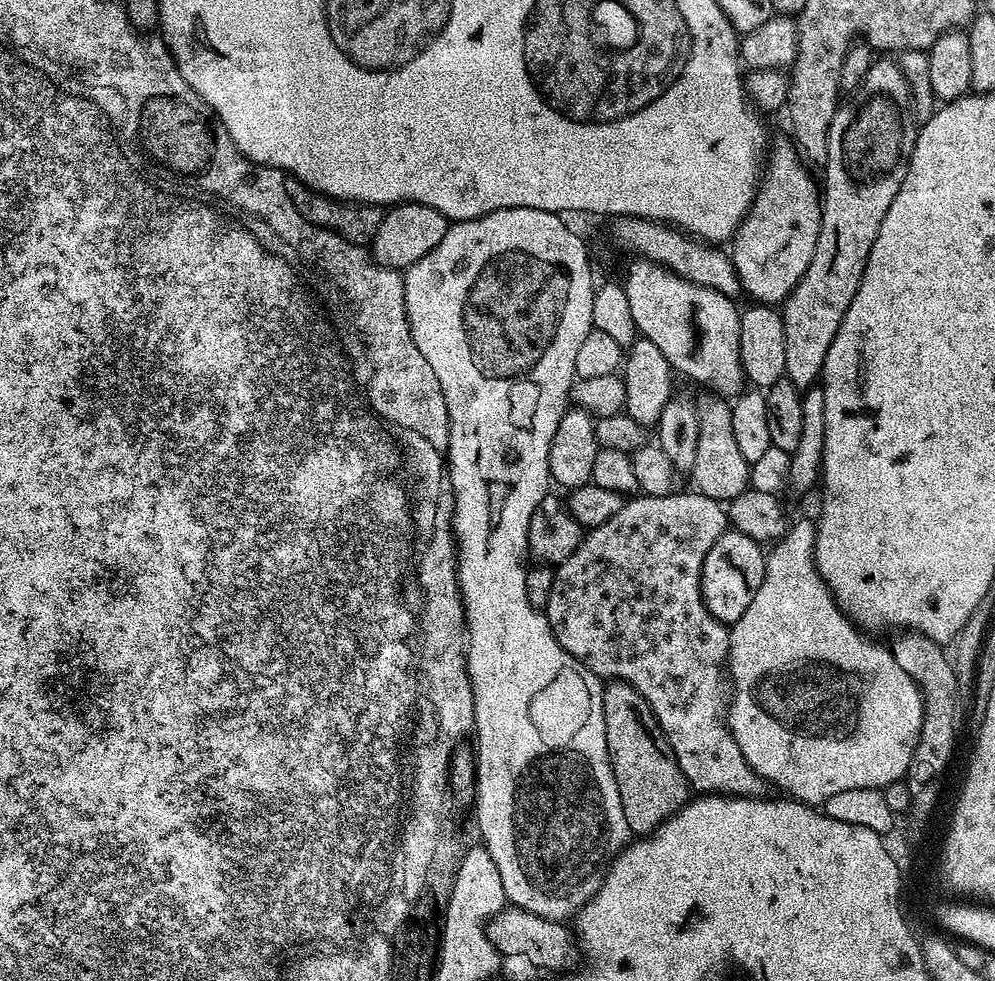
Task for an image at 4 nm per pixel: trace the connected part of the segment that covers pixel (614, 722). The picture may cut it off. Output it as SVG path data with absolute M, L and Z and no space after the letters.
M624 680L605 683L602 691L608 761L618 782L622 814L626 814L629 833L643 838L660 824L665 824L688 803L690 785L646 698L642 698L642 694L638 694L638 690Z

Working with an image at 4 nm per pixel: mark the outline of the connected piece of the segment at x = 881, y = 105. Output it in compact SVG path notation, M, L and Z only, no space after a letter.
M880 59L872 63L855 93L837 107L832 125L828 128L828 161L822 166L822 211L814 258L798 286L794 286L782 304L786 334L784 374L795 388L801 390L813 387L821 379L826 350L830 350L830 342L834 342L834 334L838 334L838 326L842 326L842 318L846 318L846 310L850 310L850 302L854 302L854 294L858 294L882 218L886 218L886 210L890 210L890 202L894 202L894 194L898 194L906 178L916 145L918 120L909 108L912 102L910 86L895 59Z

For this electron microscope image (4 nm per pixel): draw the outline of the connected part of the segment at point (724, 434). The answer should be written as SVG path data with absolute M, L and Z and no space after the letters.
M714 399L716 400L710 401L705 408L699 409L700 445L694 469L694 477L696 476L694 488L706 498L731 502L738 494L749 491L748 472L750 472L750 466L746 462L746 458L742 458L742 454L738 451L738 441L734 439L731 407L723 399Z

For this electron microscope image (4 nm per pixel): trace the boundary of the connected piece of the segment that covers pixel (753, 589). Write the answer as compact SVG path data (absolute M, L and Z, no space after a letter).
M729 530L710 546L710 554L706 554L706 562L702 562L700 589L706 610L714 618L718 618L729 626L736 624L742 614L746 614L746 606L758 594L758 586L762 586L764 577L764 561L766 552L761 541L750 538L746 534Z

